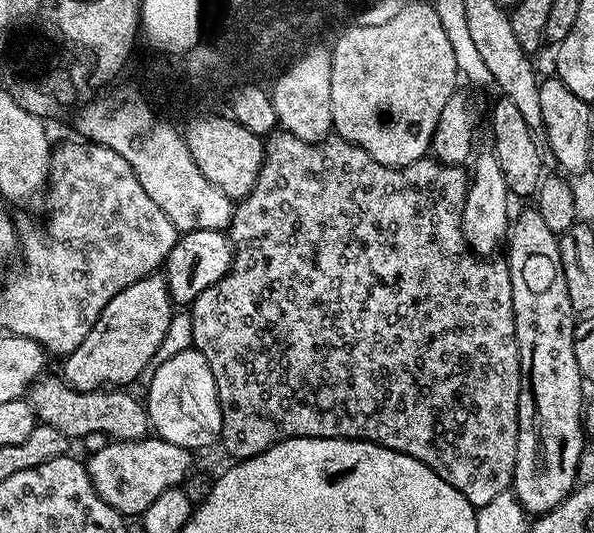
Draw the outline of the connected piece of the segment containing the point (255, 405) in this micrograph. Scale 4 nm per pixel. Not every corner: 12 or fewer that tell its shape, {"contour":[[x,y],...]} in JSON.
{"contour":[[264,140],[191,304],[220,446],[474,509],[523,401],[470,176]]}

